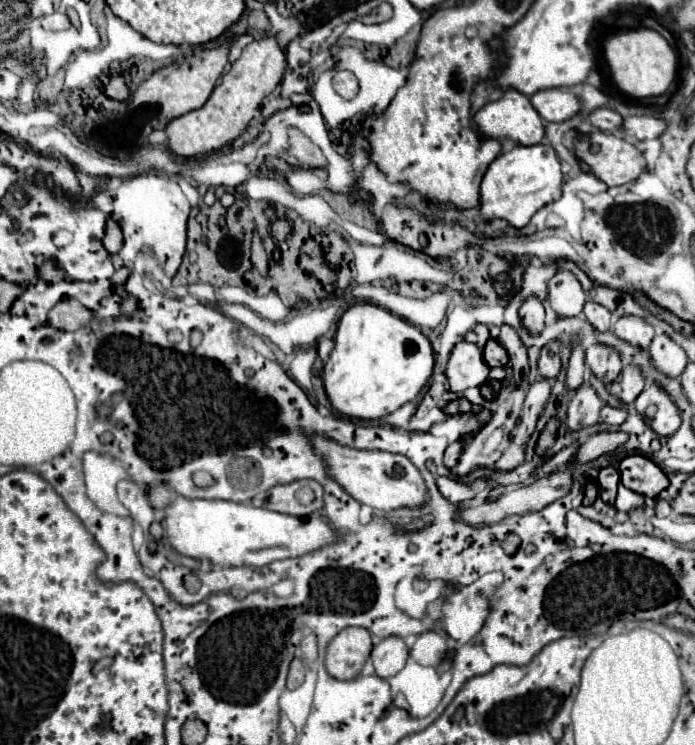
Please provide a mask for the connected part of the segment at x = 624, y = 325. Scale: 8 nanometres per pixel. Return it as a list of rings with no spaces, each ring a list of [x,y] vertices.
[[[626,316],[626,318],[620,318],[616,324],[614,324],[614,334],[628,342],[630,346],[636,346],[640,350],[646,350],[654,338],[654,328],[642,320],[642,318],[636,318],[636,316]]]

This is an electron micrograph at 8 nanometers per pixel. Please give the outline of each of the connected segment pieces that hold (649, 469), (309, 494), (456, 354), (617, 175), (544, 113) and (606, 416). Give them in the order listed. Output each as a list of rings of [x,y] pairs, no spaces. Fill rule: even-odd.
[[[640,454],[626,456],[620,462],[620,482],[648,498],[656,498],[670,484],[666,474],[652,460]]]
[[[296,480],[268,490],[266,508],[292,516],[308,516],[322,510],[324,490],[316,480]]]
[[[458,342],[446,366],[446,378],[452,392],[464,392],[470,386],[482,386],[488,380],[490,366],[484,362],[476,344]]]
[[[594,132],[594,134],[588,134],[588,142],[580,142],[580,140],[574,140],[574,154],[580,162],[584,162],[590,172],[602,180],[606,186],[622,186],[622,184],[628,184],[632,180],[636,180],[644,170],[644,156],[640,150],[636,150],[634,144],[626,142],[624,138],[620,136],[610,136],[608,132]]]
[[[558,88],[540,90],[530,96],[530,102],[534,110],[548,122],[564,122],[580,110],[578,96]]]
[[[604,406],[600,412],[600,422],[606,422],[610,426],[620,426],[626,420],[626,410],[620,408],[612,408],[612,406]]]

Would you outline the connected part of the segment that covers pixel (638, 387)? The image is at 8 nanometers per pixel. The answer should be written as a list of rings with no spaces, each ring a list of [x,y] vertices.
[[[624,366],[620,378],[608,388],[612,396],[616,396],[620,402],[624,404],[630,404],[634,402],[640,392],[644,388],[644,378],[642,378],[642,372],[636,368],[636,366]]]

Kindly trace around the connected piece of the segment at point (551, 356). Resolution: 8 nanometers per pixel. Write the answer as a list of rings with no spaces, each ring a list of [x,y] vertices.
[[[552,342],[548,346],[542,348],[542,354],[540,354],[540,360],[538,360],[538,374],[546,380],[554,380],[562,370],[562,364],[560,364],[560,344],[558,342]]]

